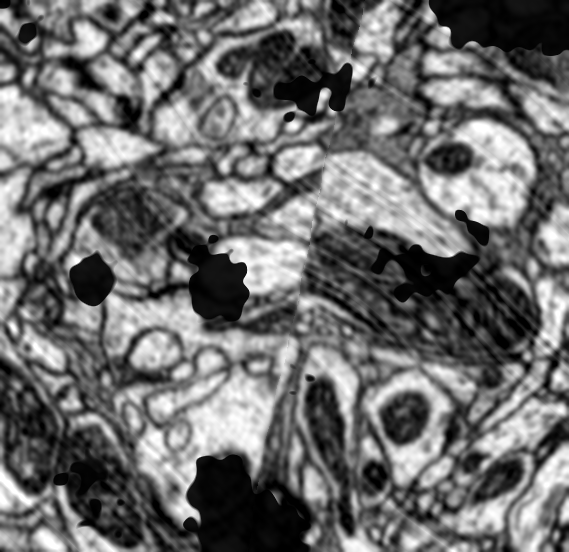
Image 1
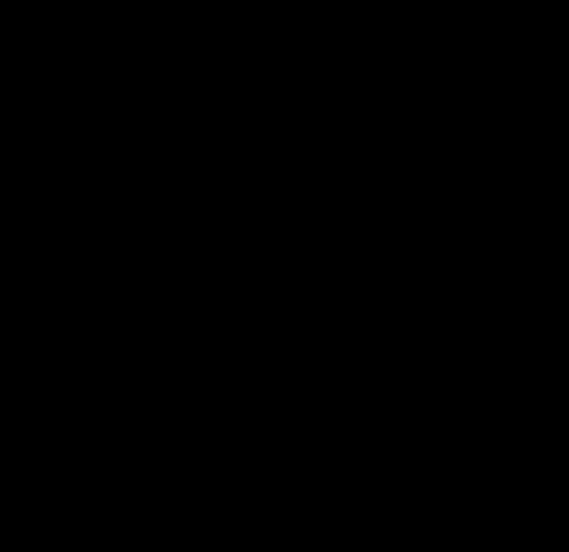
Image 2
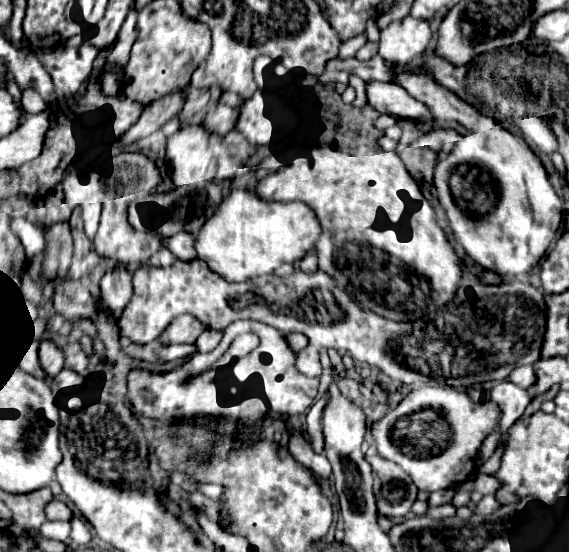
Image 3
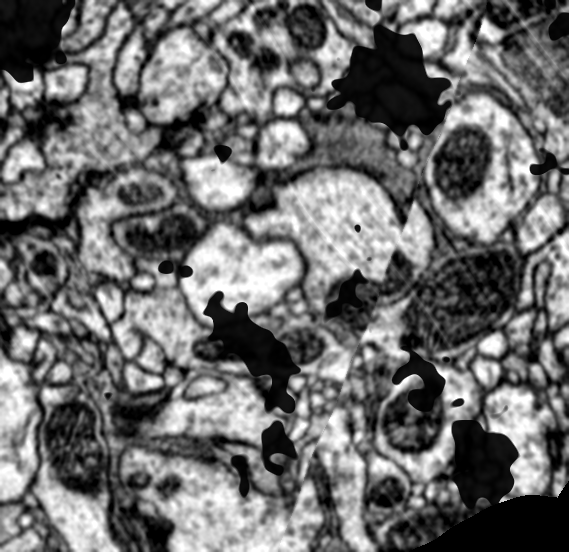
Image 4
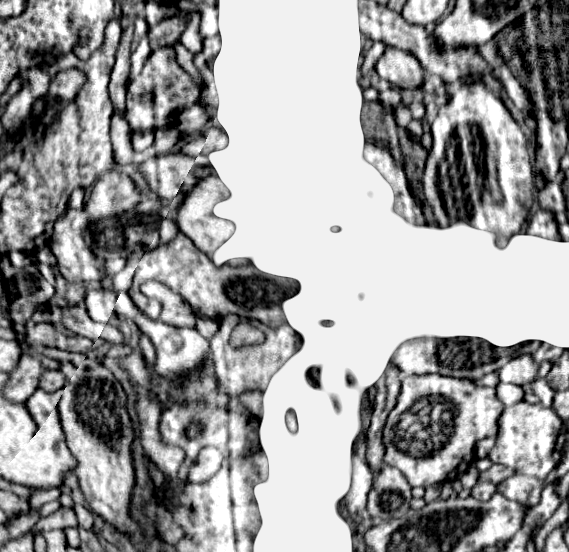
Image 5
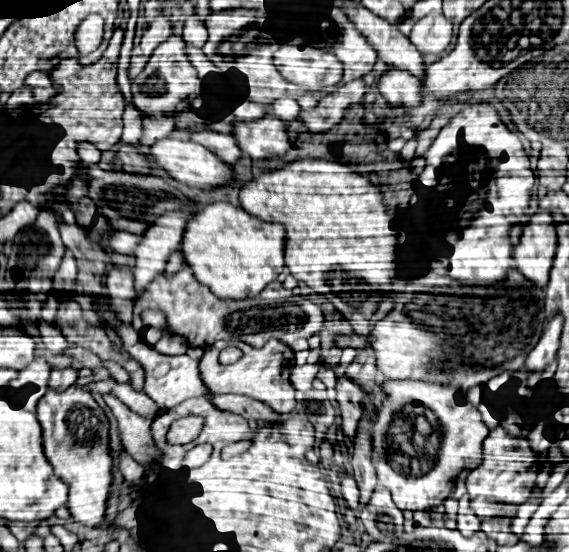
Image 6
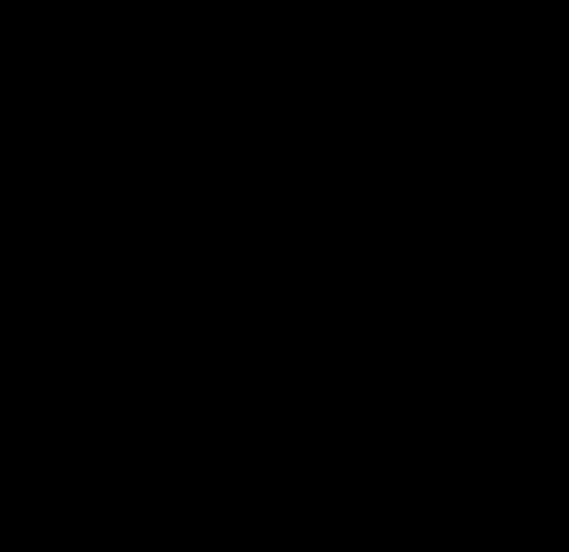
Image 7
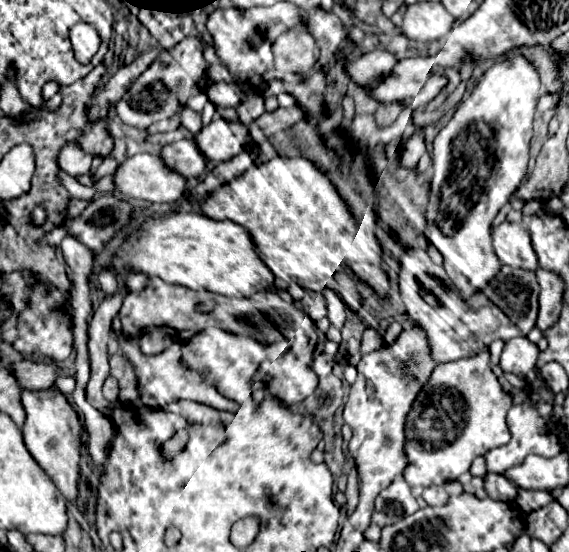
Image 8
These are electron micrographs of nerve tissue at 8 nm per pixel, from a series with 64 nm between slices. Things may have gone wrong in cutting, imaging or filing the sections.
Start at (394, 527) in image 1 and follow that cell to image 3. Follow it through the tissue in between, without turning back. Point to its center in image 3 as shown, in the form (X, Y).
(448, 510)

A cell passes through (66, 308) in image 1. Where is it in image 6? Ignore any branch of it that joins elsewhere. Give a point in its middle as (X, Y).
(121, 288)

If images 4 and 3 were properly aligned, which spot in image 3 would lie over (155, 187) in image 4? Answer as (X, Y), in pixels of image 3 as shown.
(130, 167)

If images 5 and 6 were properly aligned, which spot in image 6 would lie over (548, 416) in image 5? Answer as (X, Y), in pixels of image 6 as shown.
(525, 444)

